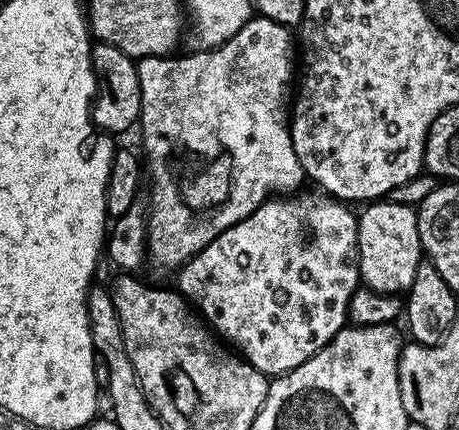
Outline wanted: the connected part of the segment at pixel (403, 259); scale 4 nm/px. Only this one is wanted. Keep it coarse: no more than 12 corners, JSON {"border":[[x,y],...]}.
{"border":[[386,197],[358,215],[358,277],[410,290],[424,262],[418,213]]}

